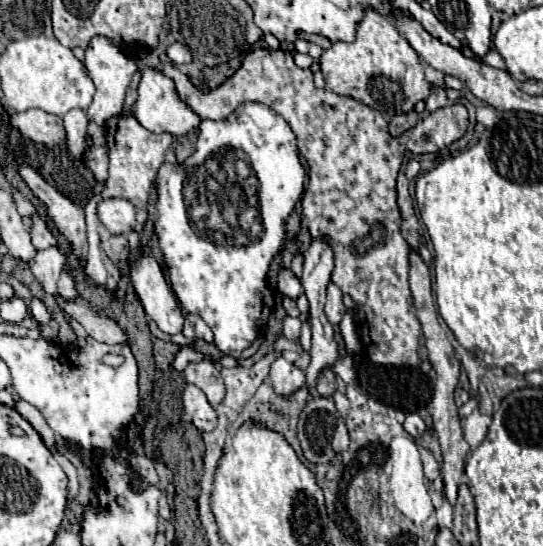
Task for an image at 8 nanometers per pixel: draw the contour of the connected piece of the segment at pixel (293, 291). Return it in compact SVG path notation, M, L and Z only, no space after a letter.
M280 270L280 272L278 272L278 288L280 288L280 292L282 292L284 296L288 296L288 298L292 298L292 300L296 300L298 296L304 294L302 284L300 284L300 280L292 274L292 270Z

